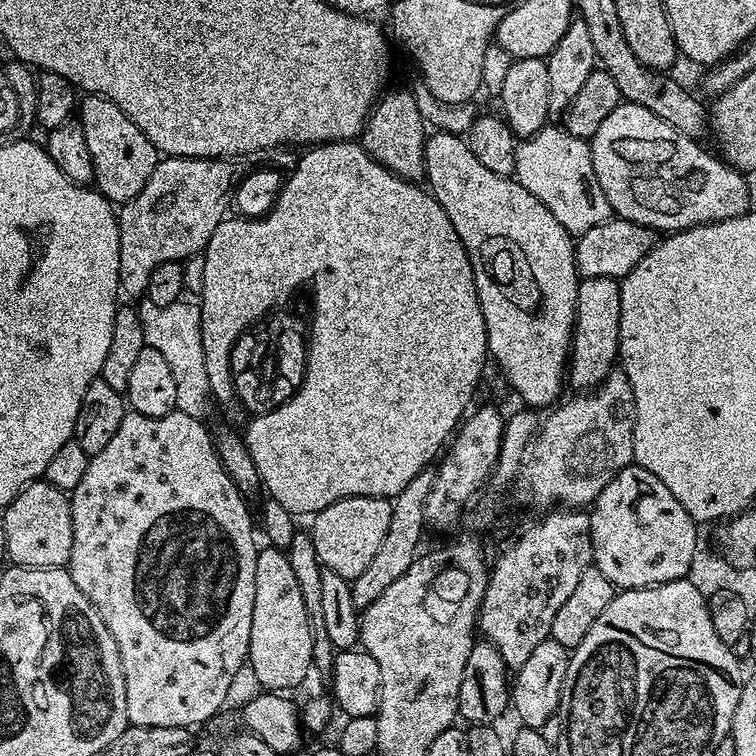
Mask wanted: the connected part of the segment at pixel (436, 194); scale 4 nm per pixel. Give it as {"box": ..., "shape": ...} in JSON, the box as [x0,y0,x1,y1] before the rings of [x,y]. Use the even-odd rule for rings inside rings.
{"box":[424,131,580,410],"shape":[[[433,131],[425,139],[424,175],[432,196],[442,206],[442,210],[446,210],[446,218],[450,218],[450,222],[454,222],[454,230],[458,230],[458,238],[462,238],[462,246],[466,246],[468,251],[482,318],[486,322],[489,357],[494,364],[496,360],[497,366],[504,371],[509,386],[528,403],[525,405],[529,409],[541,410],[540,408],[547,409],[549,406],[555,405],[561,399],[560,387],[565,387],[566,384],[566,369],[570,363],[572,350],[572,332],[576,328],[576,291],[580,280],[576,270],[576,245],[572,233],[562,226],[562,222],[558,222],[558,218],[554,218],[554,214],[550,214],[550,210],[546,206],[542,206],[542,202],[538,198],[534,198],[534,194],[530,194],[530,190],[526,190],[526,186],[519,184],[512,176],[499,176],[494,174],[494,170],[486,170],[486,166],[482,166],[482,162],[478,162],[478,158],[474,158],[467,143],[453,132]]]}

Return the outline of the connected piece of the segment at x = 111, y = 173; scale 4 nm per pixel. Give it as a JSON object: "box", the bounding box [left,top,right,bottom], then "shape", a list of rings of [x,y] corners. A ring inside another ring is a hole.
{"box":[78,95,161,206],"shape":[[[85,95],[78,104],[78,119],[82,130],[86,130],[86,146],[90,149],[90,158],[94,162],[94,187],[97,192],[101,192],[106,199],[111,200],[113,205],[123,206],[130,203],[135,196],[150,182],[150,174],[154,174],[156,165],[160,163],[161,153],[104,96]],[[85,99],[85,100],[84,100]]]}

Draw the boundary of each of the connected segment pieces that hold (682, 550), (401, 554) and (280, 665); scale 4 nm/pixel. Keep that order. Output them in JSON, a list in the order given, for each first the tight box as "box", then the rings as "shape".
[{"box":[590,462,698,589],"shape":[[[633,462],[608,483],[606,490],[590,505],[590,534],[592,535],[592,558],[594,566],[610,578],[617,589],[652,588],[655,584],[665,584],[671,580],[685,579],[690,570],[691,559],[698,549],[696,543],[697,521],[682,510],[682,502],[650,474],[650,470],[641,468]]]},{"box":[351,470,433,610],"shape":[[[428,470],[419,472],[414,478],[410,478],[410,486],[406,486],[406,490],[402,490],[392,500],[390,527],[386,530],[386,538],[382,538],[382,546],[378,546],[370,566],[366,566],[366,570],[362,570],[362,574],[358,574],[358,578],[351,581],[352,597],[357,610],[369,608],[378,598],[378,594],[382,594],[386,586],[398,582],[398,578],[402,578],[402,574],[406,574],[406,570],[410,570],[410,566],[416,561],[421,551],[420,539],[423,538],[424,532],[426,533],[424,515],[427,495],[430,494],[432,486],[433,473]]]},{"box":[246,546,314,694],"shape":[[[264,546],[257,551],[256,554],[256,573],[254,574],[254,618],[250,622],[250,646],[248,647],[248,659],[246,661],[247,667],[252,667],[252,676],[261,685],[261,689],[269,692],[279,692],[281,694],[287,693],[287,688],[296,688],[308,676],[308,671],[313,671],[314,665],[312,662],[312,631],[310,630],[310,618],[306,614],[306,602],[302,602],[302,590],[298,586],[298,578],[294,578],[294,570],[288,561],[287,551],[271,546]]]}]

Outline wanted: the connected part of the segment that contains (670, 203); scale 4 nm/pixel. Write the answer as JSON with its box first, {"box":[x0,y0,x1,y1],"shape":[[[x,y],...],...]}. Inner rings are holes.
{"box":[590,102,749,234],"shape":[[[621,102],[603,119],[590,143],[598,186],[602,186],[602,194],[606,194],[613,213],[619,219],[671,234],[686,228],[697,228],[700,224],[734,218],[749,211],[745,173],[725,164],[715,151],[707,152],[693,137],[674,130],[670,122],[662,122],[658,114],[650,114],[646,106]]]}

